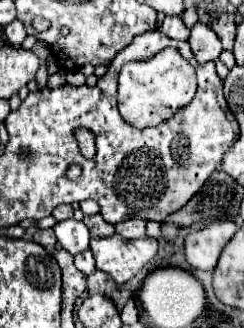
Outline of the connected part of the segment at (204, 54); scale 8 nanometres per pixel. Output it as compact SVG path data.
M202 22L194 24L188 42L190 42L192 52L200 64L210 62L210 60L218 60L218 56L222 52L222 44L220 44L218 36Z

